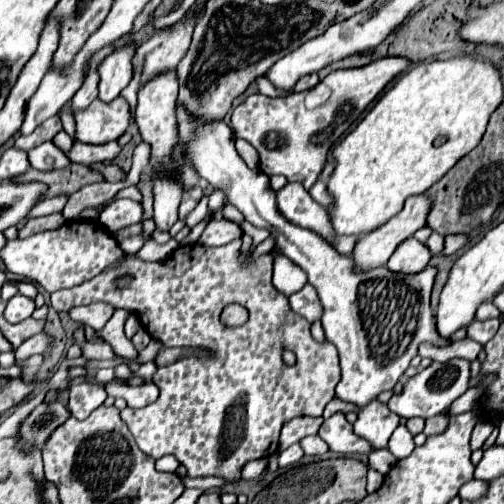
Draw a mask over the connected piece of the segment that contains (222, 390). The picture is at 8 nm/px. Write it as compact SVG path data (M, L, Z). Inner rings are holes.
M238 238L218 248L204 248L200 244L180 246L162 264L124 256L116 264L108 266L100 276L52 294L52 308L56 312L68 312L72 306L82 304L106 302L114 308L136 312L150 336L160 340L164 346L202 346L214 352L214 358L184 356L170 366L158 368L158 372L152 376L152 382L158 384L160 398L146 408L122 410L122 420L126 422L140 450L154 458L176 454L180 464L186 466L188 476L236 478L248 460L273 455L278 450L282 426L296 416L322 416L322 410L334 398L334 388L340 380L336 347L333 344L316 344L310 334L310 322L306 322L302 316L296 316L288 306L288 298L272 286L272 254L264 254L246 266L246 256L238 254L241 243L241 238ZM120 272L132 272L134 280L128 288L116 290L112 288L112 280L120 276ZM232 302L242 304L250 312L250 320L240 328L226 328L220 322L222 308ZM288 344L292 344L292 352L296 354L296 366L286 366L282 360L282 350L288 350Z

